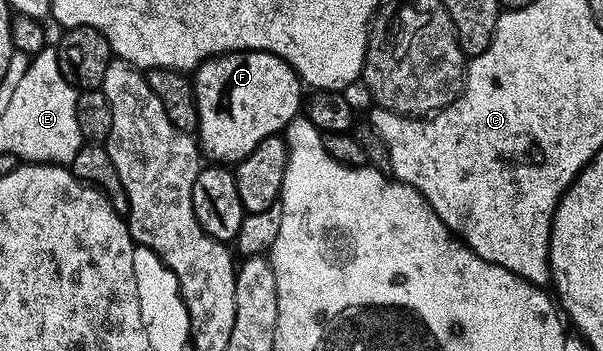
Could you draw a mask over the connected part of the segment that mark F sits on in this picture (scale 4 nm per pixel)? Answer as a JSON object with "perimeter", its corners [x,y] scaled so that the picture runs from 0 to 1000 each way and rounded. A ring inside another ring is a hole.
{"perimeter":[[[373,148],[368,160],[350,162],[323,197],[322,248],[332,350],[328,419],[340,447],[353,444],[358,453],[353,459],[371,473],[390,470],[408,450],[408,439],[415,439],[415,427],[421,427],[434,393],[469,379],[501,308],[498,219],[483,182],[446,148]]]}

